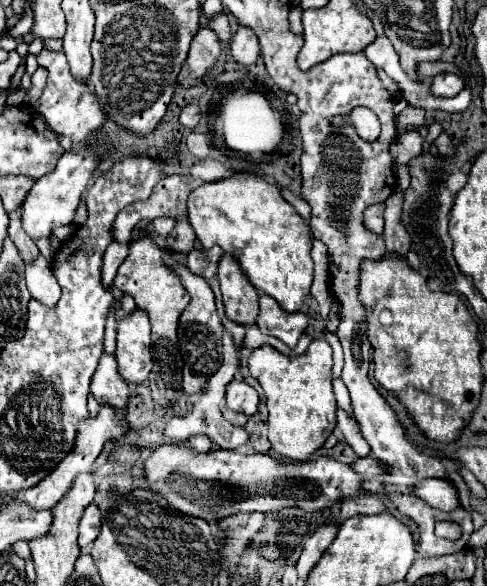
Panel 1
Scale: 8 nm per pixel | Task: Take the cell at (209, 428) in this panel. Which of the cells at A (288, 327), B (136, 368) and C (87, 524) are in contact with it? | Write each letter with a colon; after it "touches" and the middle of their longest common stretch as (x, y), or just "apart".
A: apart
B: apart
C: apart

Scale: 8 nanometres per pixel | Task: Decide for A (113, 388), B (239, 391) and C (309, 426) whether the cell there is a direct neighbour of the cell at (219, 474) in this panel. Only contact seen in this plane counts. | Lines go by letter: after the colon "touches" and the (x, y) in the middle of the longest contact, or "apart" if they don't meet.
A: apart
B: apart
C: touches (294, 460)

